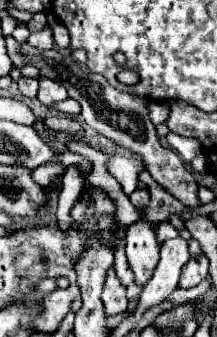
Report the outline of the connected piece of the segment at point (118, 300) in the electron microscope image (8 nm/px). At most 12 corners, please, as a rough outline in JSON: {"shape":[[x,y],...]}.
{"shape":[[108,270],[102,302],[108,316],[128,308],[126,288]]}

